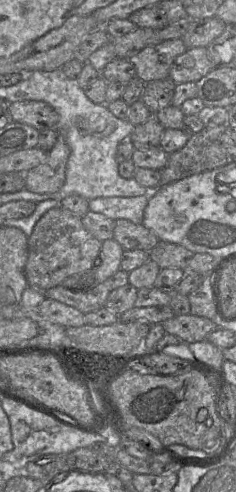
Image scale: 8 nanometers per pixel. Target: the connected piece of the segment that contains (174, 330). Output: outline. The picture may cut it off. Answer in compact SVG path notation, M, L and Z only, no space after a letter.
M192 314L176 315L162 324L167 334L175 335L186 344L205 341L216 329L211 319Z

